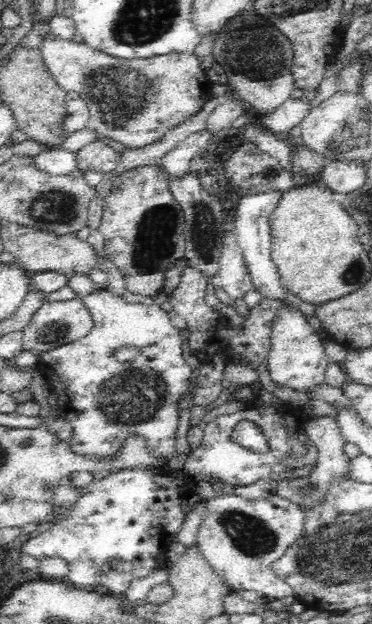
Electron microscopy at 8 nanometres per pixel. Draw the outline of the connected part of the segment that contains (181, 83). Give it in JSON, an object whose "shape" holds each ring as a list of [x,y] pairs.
{"shape":[[[50,32],[41,44],[41,53],[49,74],[62,90],[82,93],[90,106],[94,104],[88,130],[98,139],[111,138],[129,150],[160,141],[180,122],[196,116],[212,97],[212,83],[195,53],[173,52],[144,61],[124,61],[83,43],[56,39]]]}

